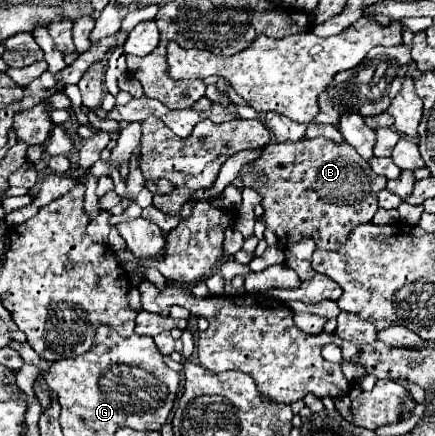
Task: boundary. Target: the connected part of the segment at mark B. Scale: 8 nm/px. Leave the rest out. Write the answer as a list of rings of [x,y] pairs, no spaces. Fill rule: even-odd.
[[[323,138],[269,144],[253,166],[267,174],[267,184],[257,184],[255,176],[245,176],[245,184],[263,194],[265,226],[277,234],[283,246],[313,236],[319,248],[339,248],[355,226],[373,220],[377,212],[377,192],[387,184],[387,178],[375,176],[367,160],[357,156],[355,148]]]

